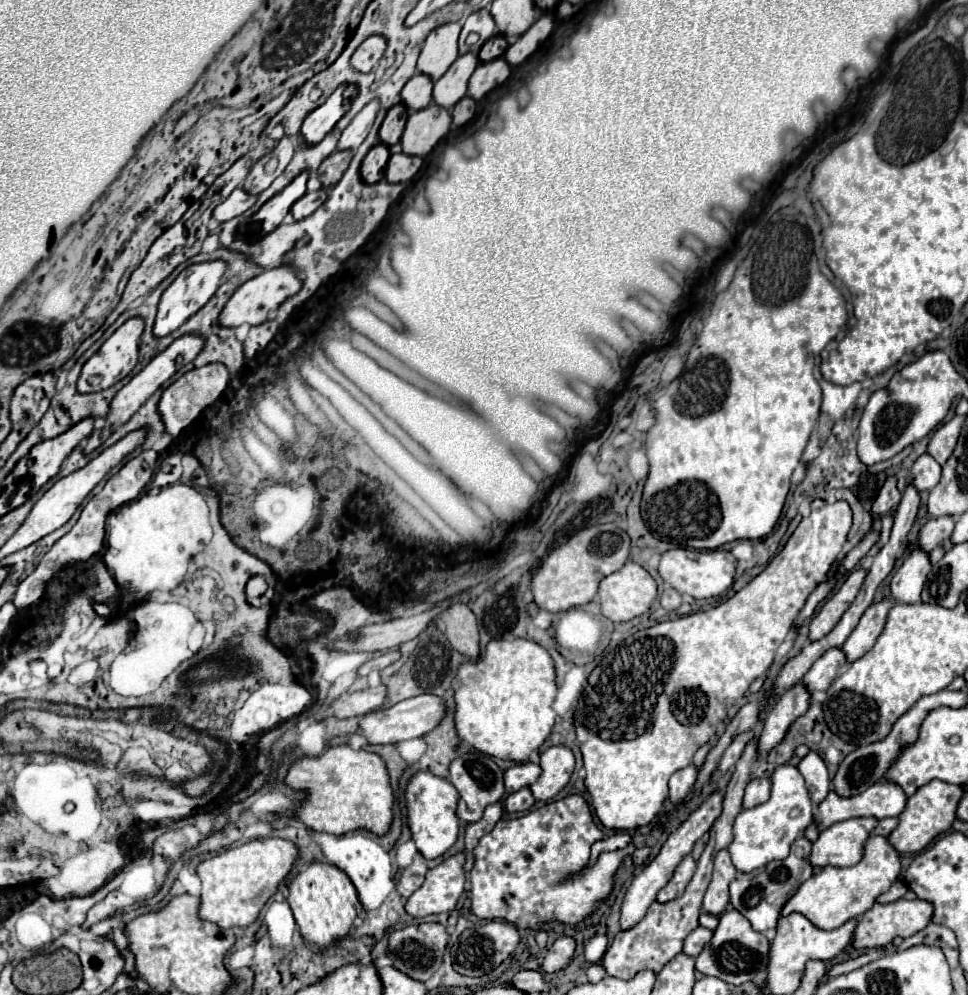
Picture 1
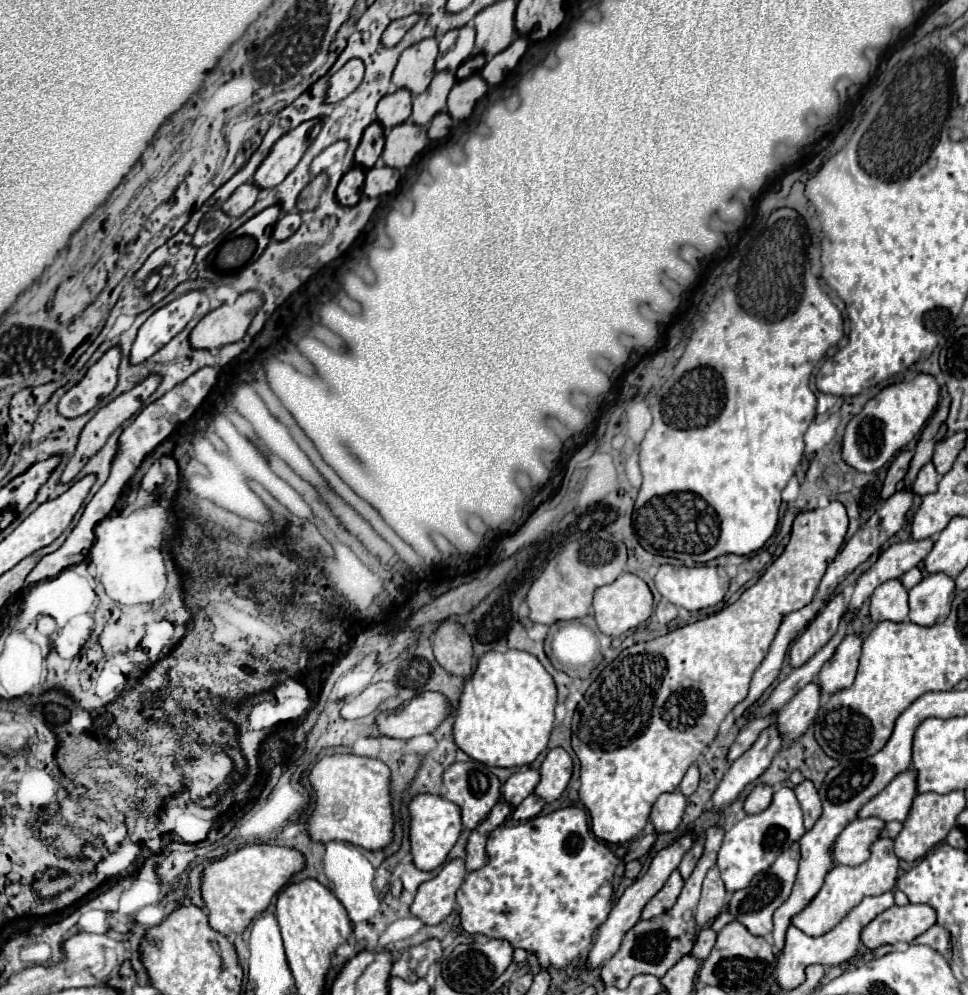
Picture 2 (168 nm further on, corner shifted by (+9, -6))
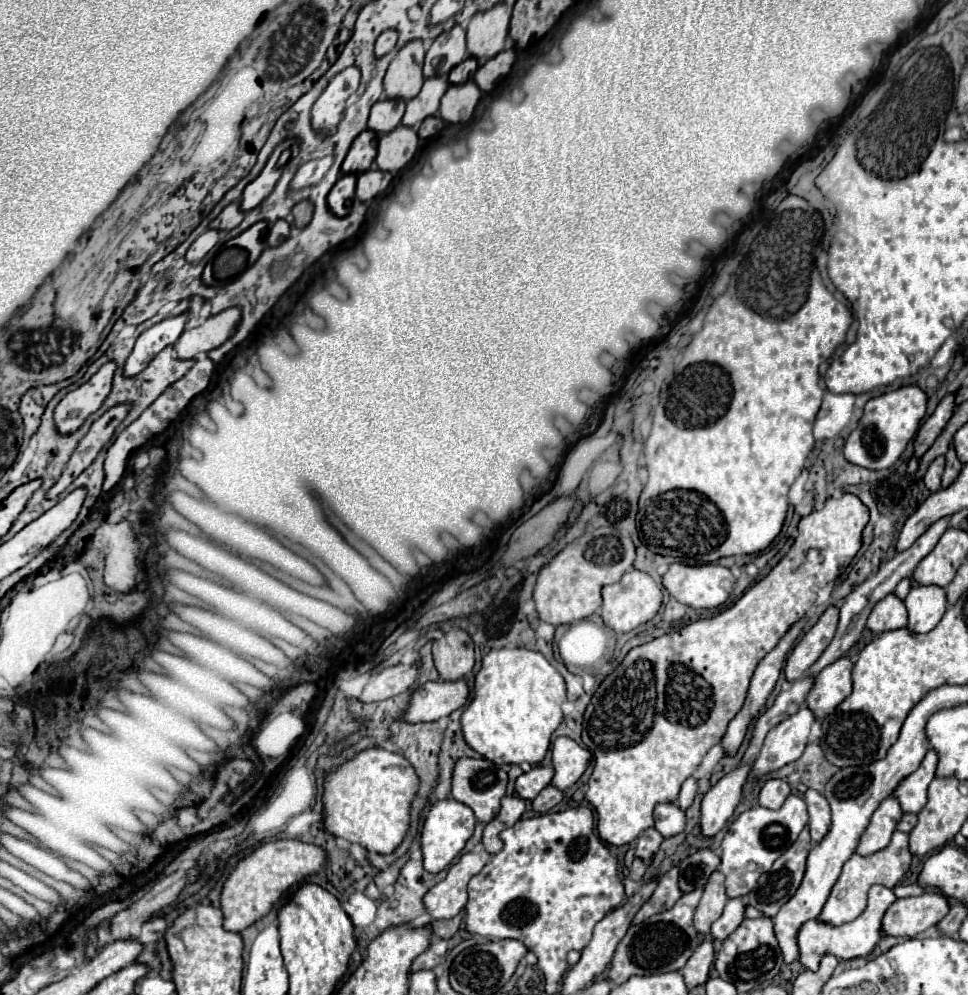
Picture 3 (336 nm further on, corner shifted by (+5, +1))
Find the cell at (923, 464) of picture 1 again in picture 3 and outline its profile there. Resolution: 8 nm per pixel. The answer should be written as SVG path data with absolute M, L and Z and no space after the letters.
M942 455L936 457L936 459L932 461L932 465L928 467L926 475L924 475L924 485L926 485L932 493L936 493L936 491L940 489L940 479L942 479L942 473L944 473L944 463L946 463L946 459L944 459Z

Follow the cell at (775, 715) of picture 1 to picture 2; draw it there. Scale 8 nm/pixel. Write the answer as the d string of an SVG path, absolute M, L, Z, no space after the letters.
M770 724L760 732L758 740L750 746L750 750L746 750L724 774L722 782L718 784L712 796L714 810L720 810L722 806L730 804L734 798L740 796L746 784L754 782L760 774L764 774L780 748L782 734L778 732L778 724Z

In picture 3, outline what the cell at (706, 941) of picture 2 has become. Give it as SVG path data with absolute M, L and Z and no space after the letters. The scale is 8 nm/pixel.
M730 899L726 903L720 919L712 925L710 933L712 933L714 941L722 943L730 933L734 933L738 929L738 925L744 921L744 911L746 911L746 903L742 899Z

